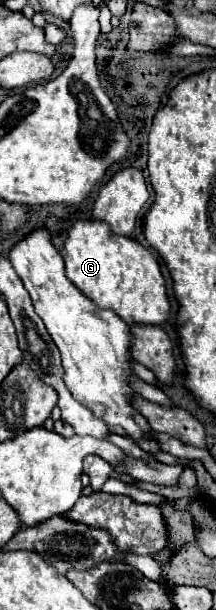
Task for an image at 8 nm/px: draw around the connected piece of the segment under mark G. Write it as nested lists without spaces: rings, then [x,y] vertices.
[[[81,219],[69,229],[63,259],[67,277],[99,307],[113,309],[129,325],[165,323],[169,315],[165,279],[161,275],[155,255],[145,249],[137,239],[111,233],[111,227],[105,221]]]

